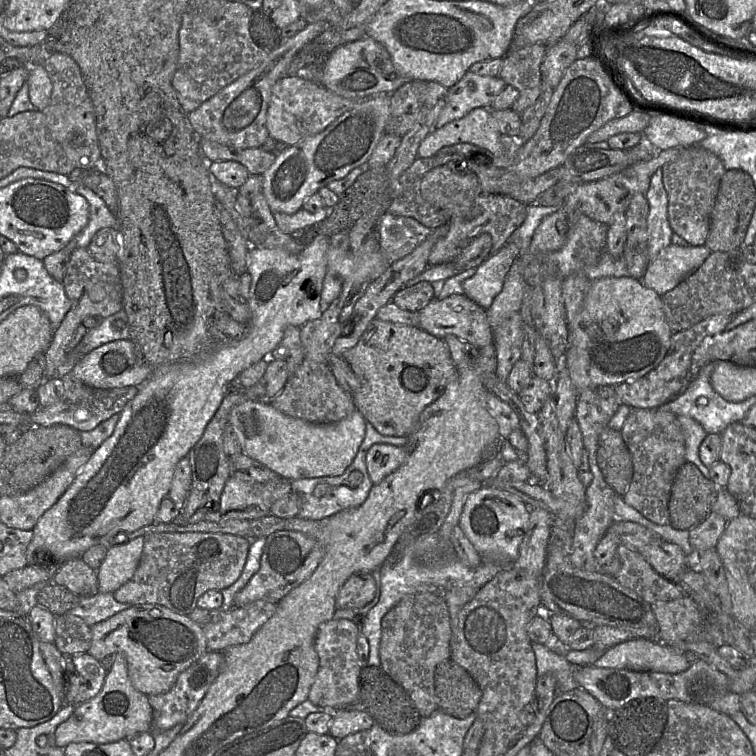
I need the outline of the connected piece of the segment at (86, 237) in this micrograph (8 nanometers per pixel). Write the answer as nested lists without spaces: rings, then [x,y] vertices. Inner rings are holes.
[[[74,183],[74,190],[83,196],[89,204],[89,219],[86,226],[75,235],[68,246],[69,252],[76,248],[88,248],[94,235],[102,228],[117,227],[117,217],[105,201],[89,188]]]

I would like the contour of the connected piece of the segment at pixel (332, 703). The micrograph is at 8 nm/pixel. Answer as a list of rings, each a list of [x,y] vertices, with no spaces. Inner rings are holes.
[[[331,619],[319,626],[314,640],[319,657],[319,669],[308,695],[308,700],[315,706],[334,711],[359,699],[361,667],[356,653],[357,636],[358,629],[351,620]]]

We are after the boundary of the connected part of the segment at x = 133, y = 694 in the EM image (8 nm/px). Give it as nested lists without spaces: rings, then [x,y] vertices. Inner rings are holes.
[[[121,653],[115,654],[100,691],[90,700],[75,706],[69,718],[57,726],[54,732],[56,746],[64,749],[70,743],[106,744],[152,731],[153,711],[148,698],[131,683],[125,657]]]

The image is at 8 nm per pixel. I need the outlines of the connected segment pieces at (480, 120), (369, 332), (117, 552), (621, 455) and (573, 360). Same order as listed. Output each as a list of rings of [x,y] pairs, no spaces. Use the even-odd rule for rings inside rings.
[[[476,108],[427,135],[419,145],[418,157],[434,156],[443,147],[459,143],[474,144],[488,150],[494,157],[499,157],[504,152],[500,137],[491,109]]]
[[[374,318],[362,333],[357,344],[347,350],[342,358],[359,380],[359,389],[351,396],[364,419],[385,436],[409,436],[417,425],[419,415],[454,381],[458,369],[445,341],[415,326],[395,324]]]
[[[144,537],[108,547],[97,570],[98,592],[114,593],[134,575],[142,555]]]
[[[609,426],[601,431],[596,458],[606,483],[622,497],[631,483],[633,464],[621,431]]]
[[[605,277],[591,281],[584,304],[568,323],[568,341],[562,364],[577,391],[602,385],[619,385],[643,377],[667,354],[673,335],[663,310],[661,295],[631,277]]]

